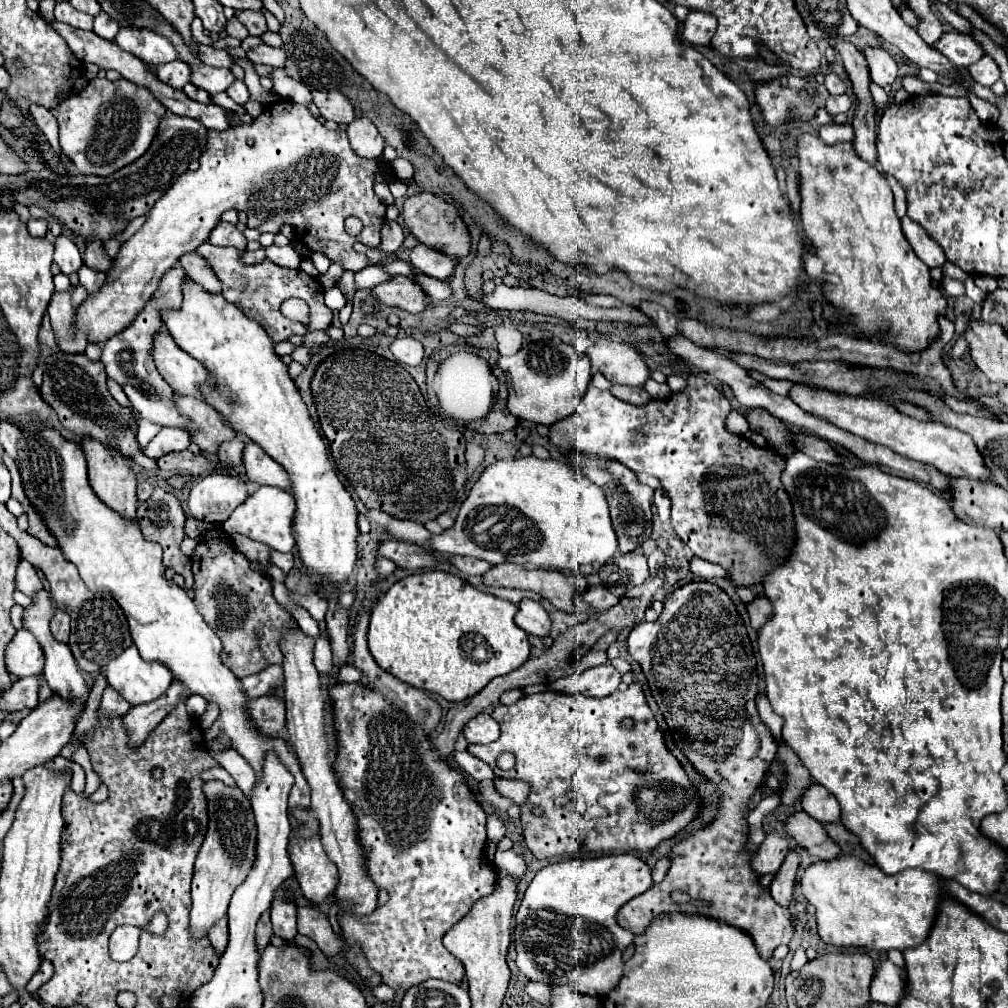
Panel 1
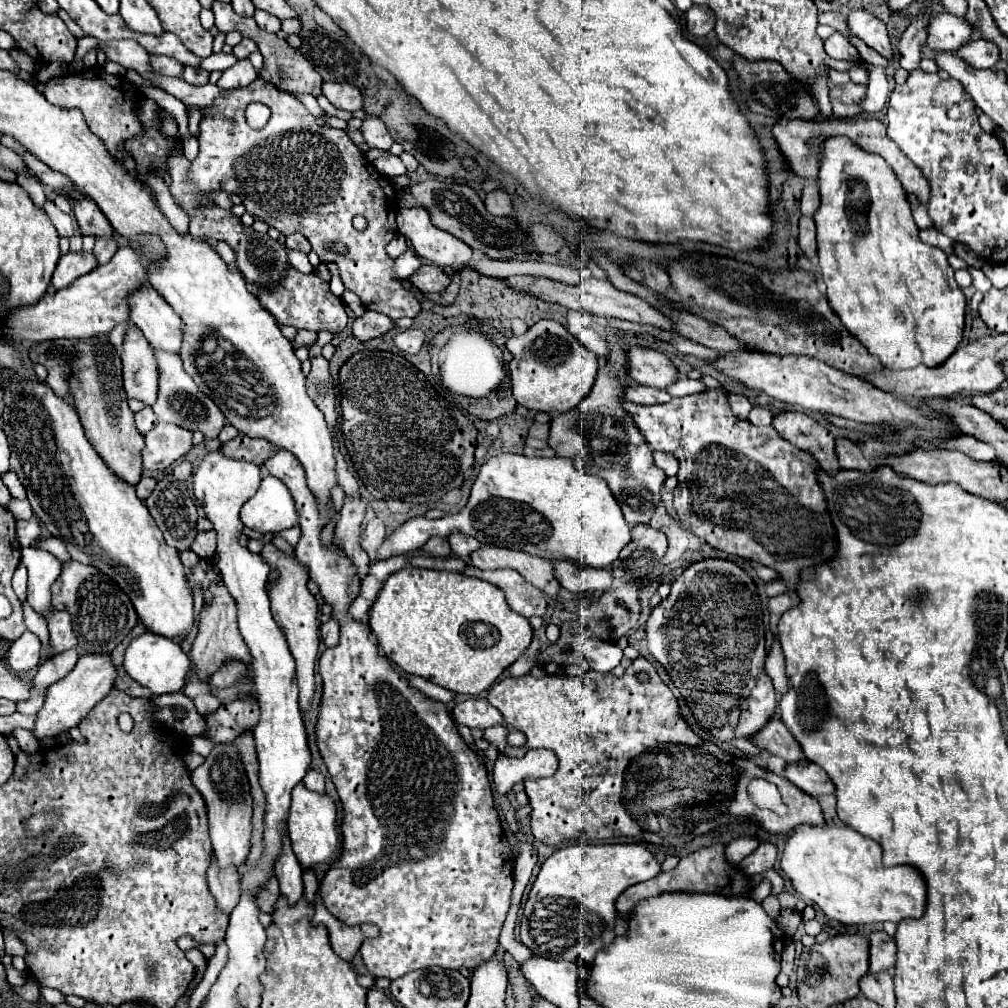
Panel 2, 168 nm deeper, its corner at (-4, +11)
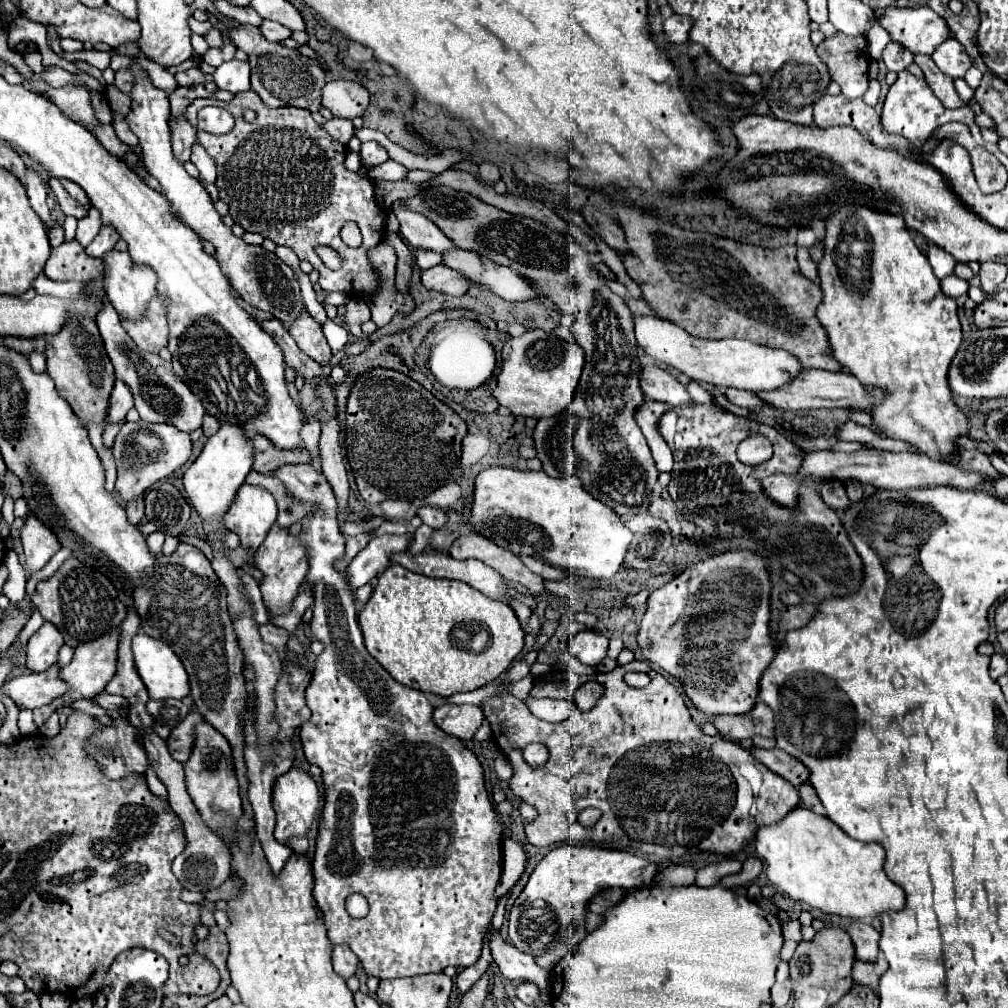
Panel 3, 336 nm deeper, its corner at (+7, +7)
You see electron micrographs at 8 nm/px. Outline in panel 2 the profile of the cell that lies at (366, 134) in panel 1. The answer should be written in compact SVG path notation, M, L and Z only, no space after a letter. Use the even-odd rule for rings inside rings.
M368 115L364 121L362 121L362 127L360 127L360 133L366 141L368 147L378 147L378 149L390 149L390 145L394 143L386 125L374 117L374 115Z

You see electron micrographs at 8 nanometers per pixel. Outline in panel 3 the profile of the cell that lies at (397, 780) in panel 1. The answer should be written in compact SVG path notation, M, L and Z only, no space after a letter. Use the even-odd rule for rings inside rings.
M287 465L279 467L279 471L273 473L279 477L287 491L305 503L317 503L319 511L307 519L303 519L303 531L299 539L307 547L307 557L309 557L309 573L307 581L313 585L315 591L315 605L313 605L313 621L311 621L311 633L325 645L325 651L315 659L313 665L313 679L307 687L305 699L307 707L311 709L311 719L301 725L299 737L301 745L305 751L305 757L311 765L319 765L323 771L323 785L325 785L325 805L321 811L321 823L319 823L319 835L317 835L317 845L315 845L315 859L313 859L313 875L315 875L315 889L313 897L323 911L325 919L325 929L327 937L333 945L347 943L351 951L359 957L363 969L371 977L379 979L391 979L391 977L411 977L411 975L421 975L421 973L441 973L447 965L455 965L457 969L471 967L479 957L483 949L483 935L491 923L491 917L497 909L493 889L495 883L499 883L501 875L501 839L503 839L503 823L487 795L485 781L483 781L483 767L475 753L463 745L461 739L447 735L433 723L433 705L427 701L423 691L405 687L397 683L365 649L361 629L357 625L357 611L353 603L353 593L347 587L347 577L341 571L333 569L333 563L343 555L345 551L345 537L339 533L339 521L335 519L337 509L335 509L335 495L325 479L325 475L311 465ZM351 893L361 893L369 901L369 915L363 919L355 919L345 911L345 899Z

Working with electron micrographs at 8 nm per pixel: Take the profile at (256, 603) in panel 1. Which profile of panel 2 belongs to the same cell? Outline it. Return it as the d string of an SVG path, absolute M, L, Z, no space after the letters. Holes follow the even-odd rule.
M218 575L216 581L212 581L208 585L208 591L210 591L210 599L204 601L202 605L202 611L200 611L200 619L198 619L198 635L196 635L196 641L192 643L190 647L190 671L186 673L186 681L184 681L184 687L182 691L186 689L186 685L192 681L192 677L196 675L202 683L208 683L208 677L214 675L224 663L228 661L240 661L244 663L246 667L250 667L250 661L252 661L252 655L238 631L238 623L236 623L236 615L238 615L238 607L236 607L236 601L232 599L232 595L228 593L224 581L222 581L222 575Z

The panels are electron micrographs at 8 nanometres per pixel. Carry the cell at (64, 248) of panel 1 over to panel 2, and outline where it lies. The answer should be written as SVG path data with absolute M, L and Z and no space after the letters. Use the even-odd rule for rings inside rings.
M46 201L44 211L48 213L48 217L50 217L50 221L54 223L54 227L56 227L56 231L58 231L60 237L72 239L72 237L78 233L78 229L76 229L74 223L72 223L72 217L66 215L66 213L62 213L52 201Z

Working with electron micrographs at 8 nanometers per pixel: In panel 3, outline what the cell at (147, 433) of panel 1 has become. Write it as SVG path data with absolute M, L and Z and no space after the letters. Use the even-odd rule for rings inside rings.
M103 301L103 307L97 315L97 325L99 325L101 337L105 343L105 351L115 367L115 377L131 389L133 399L135 399L135 407L137 407L141 419L147 423L171 423L179 431L185 431L185 433L199 429L203 423L203 415L205 415L201 401L195 399L191 389L175 375L171 363L163 361L159 355L151 355L147 351L141 351L131 341L131 337L121 327L121 321L119 321L115 307L109 301Z

